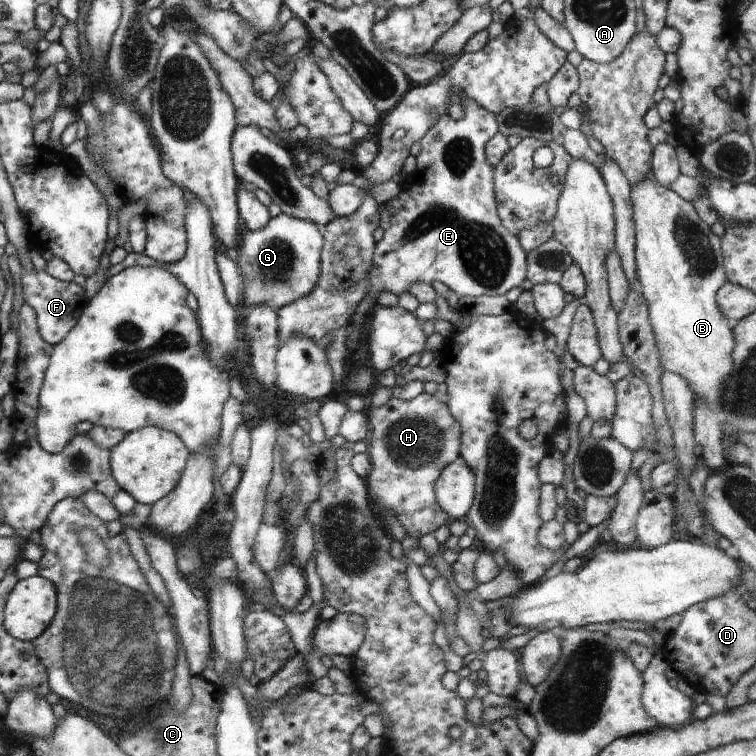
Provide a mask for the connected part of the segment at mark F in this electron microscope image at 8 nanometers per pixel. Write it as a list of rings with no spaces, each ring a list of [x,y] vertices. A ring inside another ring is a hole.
[[[22,269],[21,276],[24,303],[29,304],[36,313],[37,329],[40,336],[54,346],[58,344],[78,322],[79,315],[86,305],[83,299],[85,288],[74,283],[62,282],[46,271]]]

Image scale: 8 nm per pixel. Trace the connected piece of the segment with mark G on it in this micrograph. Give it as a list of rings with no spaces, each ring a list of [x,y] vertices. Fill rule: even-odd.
[[[281,213],[272,217],[264,228],[242,228],[238,253],[240,272],[244,276],[244,290],[240,308],[268,306],[274,312],[308,296],[318,282],[324,238],[320,228],[310,220],[302,220]]]

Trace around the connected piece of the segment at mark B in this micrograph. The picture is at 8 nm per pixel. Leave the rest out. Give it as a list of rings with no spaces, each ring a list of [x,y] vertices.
[[[649,178],[632,187],[631,201],[635,224],[636,276],[646,300],[662,370],[680,374],[690,384],[695,396],[719,406],[720,392],[734,368],[732,352],[735,347],[732,323],[722,316],[716,302],[716,293],[727,281],[721,239],[700,220],[692,202]]]

